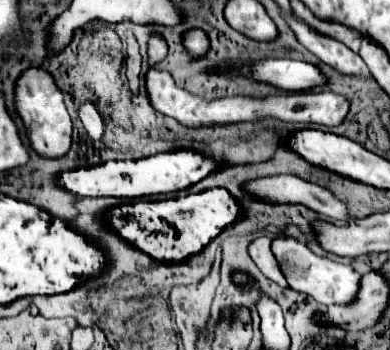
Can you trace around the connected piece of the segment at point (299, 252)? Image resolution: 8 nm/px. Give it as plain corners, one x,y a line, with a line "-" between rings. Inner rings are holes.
276,238
272,242
274,248
274,256
280,262
280,268
290,284
290,288
298,290
298,292
306,292
308,296
312,296
316,302
320,304
352,304
358,298
358,290
360,290
360,274
346,264
338,264
332,262
328,258
318,258
316,254
310,252
310,248
296,240
296,238

